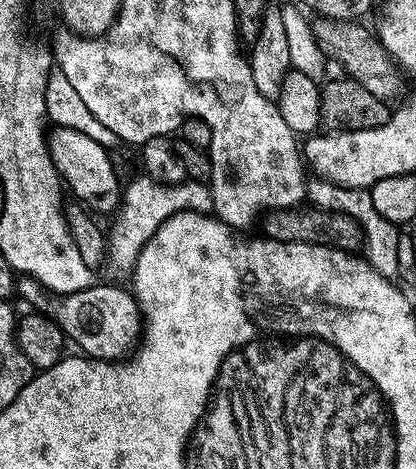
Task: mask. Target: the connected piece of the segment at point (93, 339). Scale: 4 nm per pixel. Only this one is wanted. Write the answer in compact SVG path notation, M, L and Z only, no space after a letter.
M93 283L90 288L83 288L80 292L72 292L68 296L60 296L60 305L54 314L55 323L69 341L77 344L79 351L85 357L96 362L116 362L127 357L137 347L142 336L142 309L136 303L136 297L127 287L115 288L112 284Z

